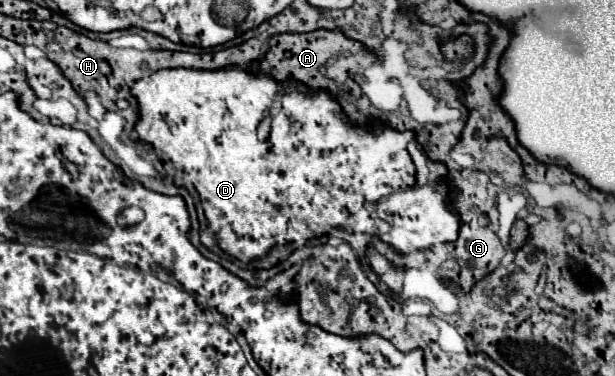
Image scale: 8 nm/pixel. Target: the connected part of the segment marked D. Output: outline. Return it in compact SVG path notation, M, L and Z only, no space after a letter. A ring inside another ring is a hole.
M230 66L230 68L222 68L222 70L216 70L216 72L208 72L208 70L188 70L188 68L174 68L174 70L158 70L158 72L154 72L154 74L150 74L150 76L146 76L144 80L140 80L140 82L134 82L132 84L132 94L138 98L138 104L140 104L140 120L136 122L136 126L134 126L134 134L132 134L132 138L138 138L138 140L144 140L144 142L150 142L152 146L154 146L154 150L158 150L158 152L162 152L162 154L166 154L166 158L168 160L172 160L174 164L182 164L184 166L184 172L188 174L188 178L194 182L194 186L196 186L196 190L198 190L198 194L200 194L200 200L202 200L202 208L204 208L204 212L206 212L206 218L208 218L208 222L210 222L210 226L214 228L214 232L216 232L216 238L218 238L218 242L220 242L220 246L224 246L226 248L226 252L230 254L230 256L236 256L238 260L242 260L242 262L248 262L248 260L254 260L254 258L260 258L260 256L264 256L264 254L268 254L268 250L272 248L272 246L276 246L276 244L292 244L292 248L296 250L296 248L300 248L300 246L304 246L310 238L316 238L316 236L322 236L322 234L326 234L330 228L334 228L334 226L340 226L340 228L344 228L344 231L349 233L350 230L354 230L354 232L364 232L364 234L378 234L384 242L388 242L390 246L394 246L398 252L402 252L402 254L406 254L406 252L414 252L414 250L422 250L422 248L428 248L428 246L432 246L432 244L438 244L438 242L454 242L454 238L458 238L458 228L460 228L460 222L458 222L458 216L454 214L454 212L450 212L448 210L448 204L446 204L446 194L448 194L448 186L442 182L442 178L446 176L446 166L444 164L440 164L440 162L436 162L436 164L432 164L432 186L430 186L430 180L424 184L424 188L418 188L418 184L416 184L416 168L414 168L414 162L412 162L412 158L410 158L410 154L408 154L408 150L406 150L406 138L390 138L390 130L388 128L374 128L374 130L366 130L366 128L354 128L354 126L348 126L346 124L346 118L342 116L342 112L340 112L340 106L338 106L338 102L328 94L328 92L316 92L316 94L302 94L302 92L284 92L282 88L278 88L278 82L274 82L270 76L266 76L266 74L260 74L260 76L254 76L250 70L246 70L246 68L238 68L238 66ZM262 122L270 122L270 130L268 130L268 136L266 138L260 138L258 136L258 128L262 126ZM378 220L384 220L384 222L388 222L392 228L390 228L390 232L386 232L386 234L382 234L380 230L378 230Z

